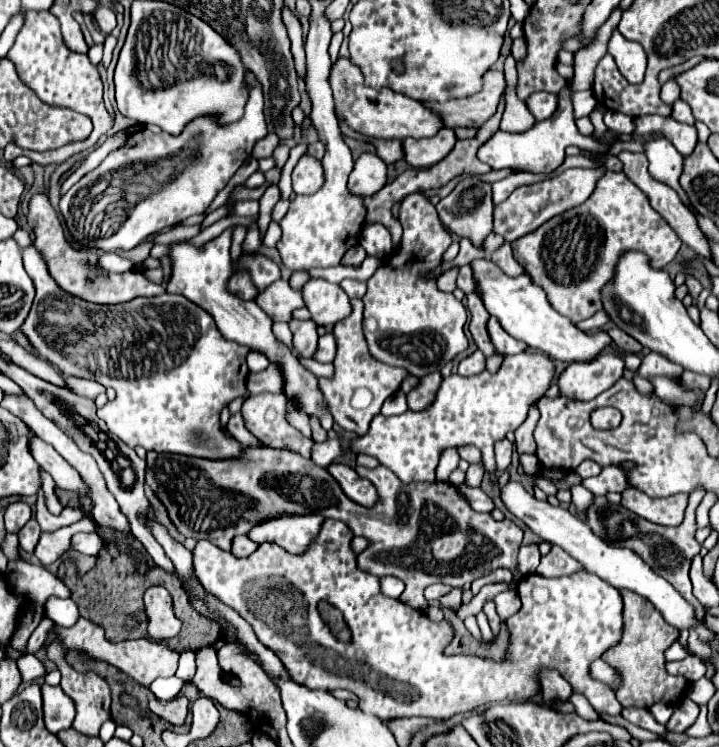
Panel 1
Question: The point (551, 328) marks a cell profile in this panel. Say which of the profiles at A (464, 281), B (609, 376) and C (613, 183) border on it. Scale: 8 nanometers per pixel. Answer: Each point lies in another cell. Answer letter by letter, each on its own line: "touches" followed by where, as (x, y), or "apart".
A: touches (475, 280)
B: touches (586, 361)
C: touches (549, 302)

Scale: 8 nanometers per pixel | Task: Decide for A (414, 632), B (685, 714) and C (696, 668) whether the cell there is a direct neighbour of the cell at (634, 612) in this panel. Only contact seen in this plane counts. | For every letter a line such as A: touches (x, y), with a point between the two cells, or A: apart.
A: touches (621, 628)
B: touches (679, 700)
C: touches (674, 675)

